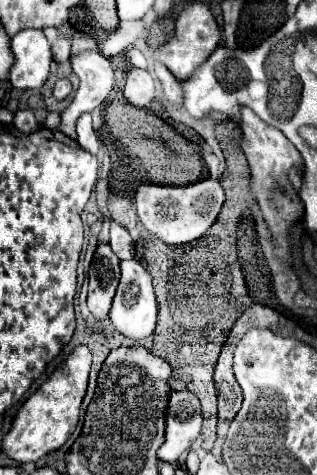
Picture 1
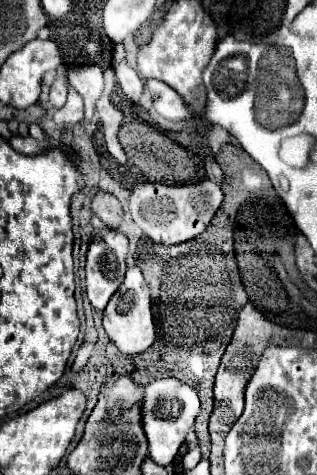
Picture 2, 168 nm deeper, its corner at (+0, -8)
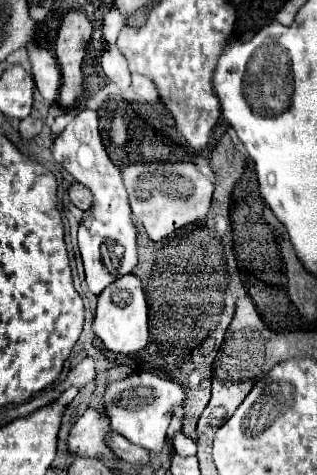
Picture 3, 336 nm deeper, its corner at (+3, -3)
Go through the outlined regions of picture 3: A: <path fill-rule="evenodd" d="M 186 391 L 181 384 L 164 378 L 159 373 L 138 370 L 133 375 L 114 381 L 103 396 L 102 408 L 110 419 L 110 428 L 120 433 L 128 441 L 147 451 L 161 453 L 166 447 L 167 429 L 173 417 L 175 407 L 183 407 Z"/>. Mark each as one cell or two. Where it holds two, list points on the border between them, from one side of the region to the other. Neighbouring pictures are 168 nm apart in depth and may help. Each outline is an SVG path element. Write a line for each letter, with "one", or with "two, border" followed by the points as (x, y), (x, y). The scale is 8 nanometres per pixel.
A: one

